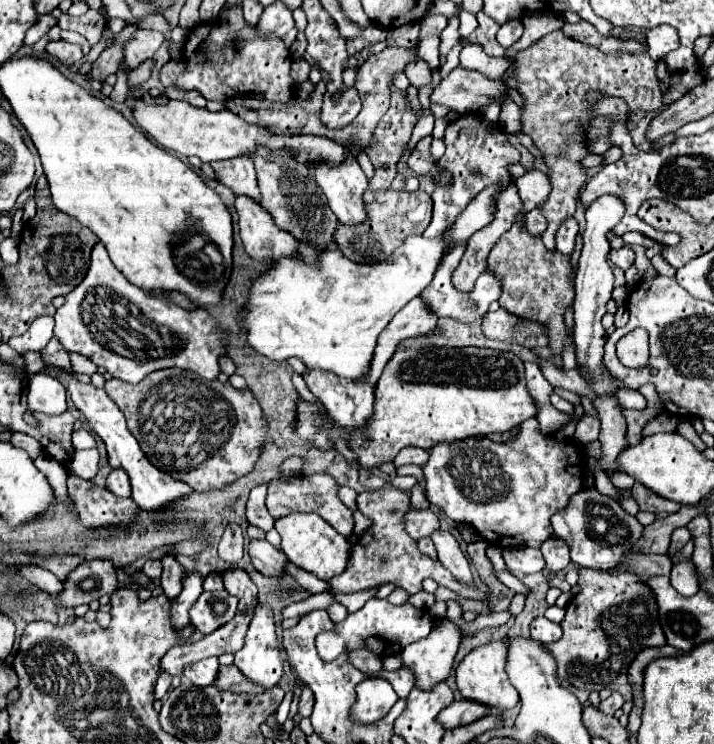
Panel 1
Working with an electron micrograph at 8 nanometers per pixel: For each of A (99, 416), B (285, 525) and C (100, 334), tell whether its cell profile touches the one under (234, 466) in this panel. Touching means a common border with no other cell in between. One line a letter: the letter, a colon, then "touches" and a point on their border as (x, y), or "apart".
A: touches (139, 444)
B: apart
C: touches (165, 368)

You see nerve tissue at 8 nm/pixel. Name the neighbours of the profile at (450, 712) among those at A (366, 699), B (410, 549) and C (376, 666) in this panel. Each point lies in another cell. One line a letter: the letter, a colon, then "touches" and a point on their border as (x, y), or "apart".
A: apart
B: apart
C: apart

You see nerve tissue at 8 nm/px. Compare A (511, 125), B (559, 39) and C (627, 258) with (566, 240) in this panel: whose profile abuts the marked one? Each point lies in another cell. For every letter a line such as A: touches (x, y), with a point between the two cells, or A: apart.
A: apart
B: touches (558, 227)
C: apart

